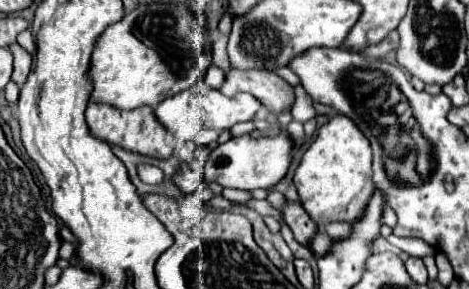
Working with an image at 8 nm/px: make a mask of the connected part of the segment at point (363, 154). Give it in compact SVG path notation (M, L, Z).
M334 112L324 126L320 126L316 140L302 156L294 174L294 184L300 194L300 202L310 218L324 226L332 220L354 222L364 212L364 206L374 192L372 182L372 148L358 124L348 116Z

